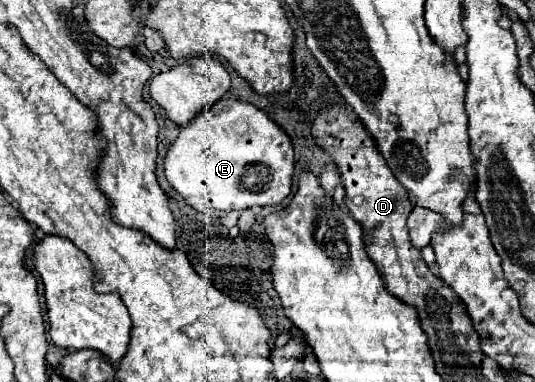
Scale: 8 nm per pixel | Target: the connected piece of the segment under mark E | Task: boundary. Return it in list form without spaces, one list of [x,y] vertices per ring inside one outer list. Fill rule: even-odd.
[[[223,98],[211,108],[199,112],[189,124],[181,126],[179,136],[169,146],[165,156],[165,176],[179,196],[199,212],[207,210],[245,210],[253,206],[279,204],[291,192],[295,170],[293,146],[289,136],[257,106]]]

